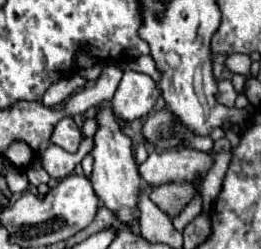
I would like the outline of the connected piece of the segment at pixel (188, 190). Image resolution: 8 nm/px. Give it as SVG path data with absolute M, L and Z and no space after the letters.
M169 182L169 184L157 186L155 190L151 190L149 196L151 196L151 200L155 200L155 204L163 212L167 212L167 216L175 218L187 206L187 202L195 196L197 188L199 188L199 182L195 182L195 184Z

